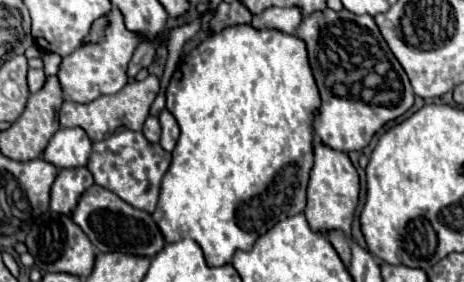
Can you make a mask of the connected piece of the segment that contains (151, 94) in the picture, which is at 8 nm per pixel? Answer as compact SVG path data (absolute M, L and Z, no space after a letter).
M147 76L141 82L129 82L123 90L111 96L99 96L97 100L89 104L77 104L77 102L63 102L61 106L61 126L71 128L71 126L81 126L93 142L107 138L107 134L113 134L119 126L127 126L129 130L139 132L143 128L145 118L149 116L149 106L155 100L159 92L159 78L157 76Z

